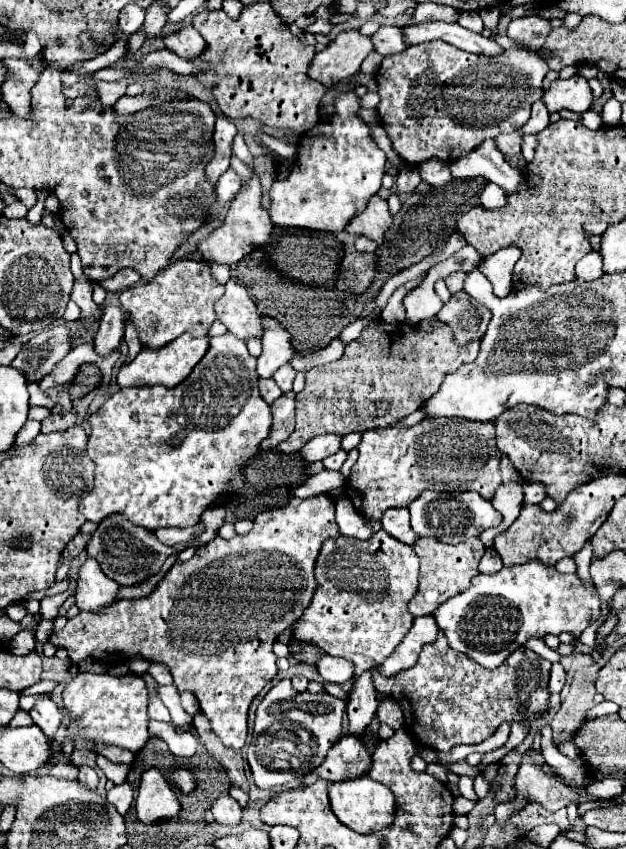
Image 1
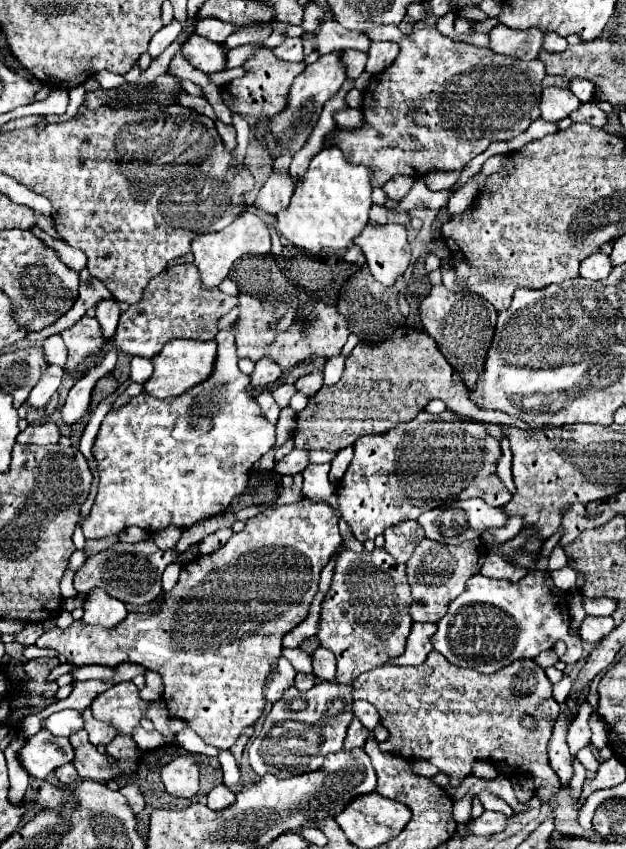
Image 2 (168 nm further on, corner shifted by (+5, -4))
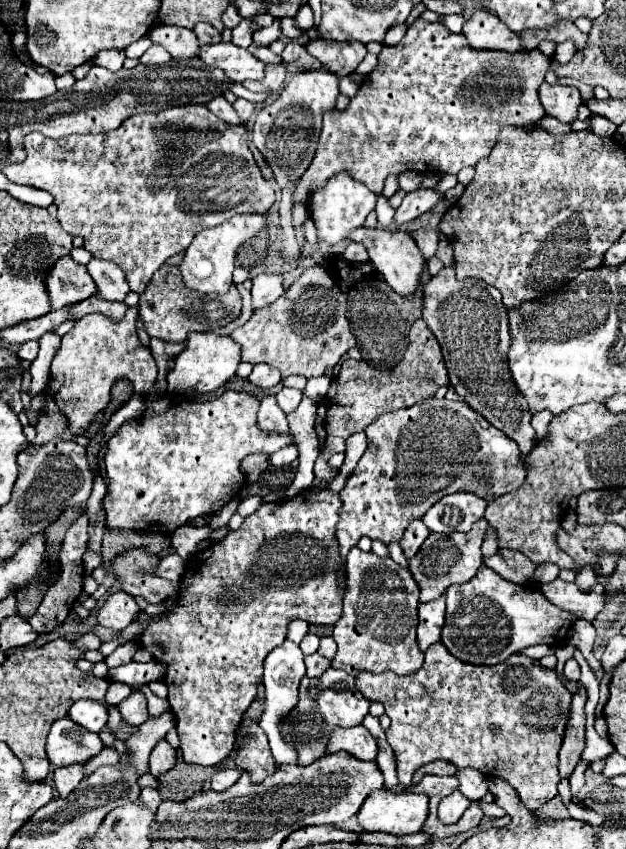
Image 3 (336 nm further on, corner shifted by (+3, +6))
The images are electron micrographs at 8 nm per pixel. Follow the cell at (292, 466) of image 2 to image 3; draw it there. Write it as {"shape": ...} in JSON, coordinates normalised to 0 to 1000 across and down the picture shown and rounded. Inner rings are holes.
{"shape":[[[457,524],[450,529],[444,529],[441,534],[435,534],[428,538],[428,543],[438,548],[438,550],[450,550],[450,548],[463,548],[470,541],[476,538],[476,529],[470,524]]]}

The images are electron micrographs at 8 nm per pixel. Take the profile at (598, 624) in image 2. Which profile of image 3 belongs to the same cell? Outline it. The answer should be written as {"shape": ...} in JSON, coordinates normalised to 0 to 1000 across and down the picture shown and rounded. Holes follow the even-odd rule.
{"shape":[[[888,682],[882,687],[866,687],[856,691],[859,696],[866,696],[866,701],[872,701],[885,713],[914,720],[917,724],[949,731],[949,727],[962,720],[965,710],[962,708],[962,689],[952,687],[942,698],[927,696],[927,691],[920,687],[904,687],[898,682]]]}

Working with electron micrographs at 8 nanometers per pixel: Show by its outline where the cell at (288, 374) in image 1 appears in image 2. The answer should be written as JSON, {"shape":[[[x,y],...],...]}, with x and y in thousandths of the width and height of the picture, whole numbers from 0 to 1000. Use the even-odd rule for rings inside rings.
{"shape":[[[450,451],[450,453],[444,453],[444,456],[435,461],[435,465],[438,465],[438,470],[441,470],[441,475],[444,475],[447,479],[457,479],[460,472],[463,472],[463,468],[466,468],[470,463],[473,463],[473,456],[463,453],[463,451]]]}

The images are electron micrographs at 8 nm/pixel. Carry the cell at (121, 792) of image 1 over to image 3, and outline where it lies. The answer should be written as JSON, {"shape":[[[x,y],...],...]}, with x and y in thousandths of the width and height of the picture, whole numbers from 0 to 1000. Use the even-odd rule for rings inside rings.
{"shape":[[[230,927],[227,929],[227,934],[224,934],[224,943],[243,955],[243,958],[249,958],[249,953],[252,953],[252,948],[256,948],[256,936],[252,936],[252,932],[249,929],[243,929],[243,927]]]}

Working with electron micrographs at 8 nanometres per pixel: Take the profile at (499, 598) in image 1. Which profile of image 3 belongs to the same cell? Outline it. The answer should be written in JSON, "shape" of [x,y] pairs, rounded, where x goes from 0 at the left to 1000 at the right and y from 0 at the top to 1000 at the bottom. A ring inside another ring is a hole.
{"shape":[[[770,668],[757,682],[712,694],[712,734],[706,757],[735,779],[754,783],[792,783],[847,760],[895,760],[923,729],[917,722],[882,713],[863,696],[805,684],[796,675]]]}

